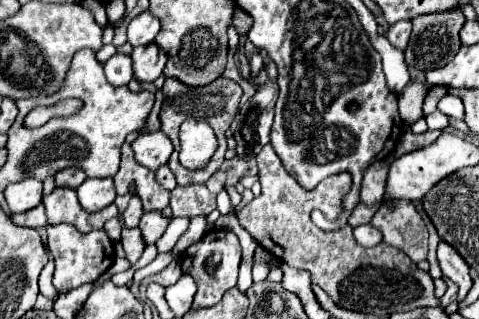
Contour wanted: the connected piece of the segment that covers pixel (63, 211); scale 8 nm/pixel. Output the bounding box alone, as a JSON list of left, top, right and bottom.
[42,188,118,234]

